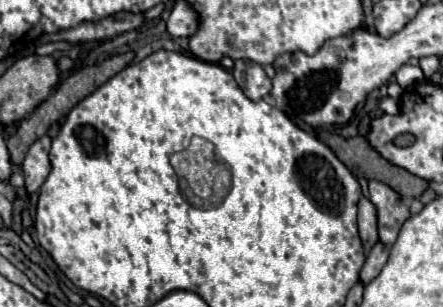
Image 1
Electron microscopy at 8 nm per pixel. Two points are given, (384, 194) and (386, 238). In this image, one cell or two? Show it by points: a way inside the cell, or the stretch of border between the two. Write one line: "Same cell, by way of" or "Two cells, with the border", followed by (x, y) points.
Same cell, by way of (390, 221), (390, 235)

